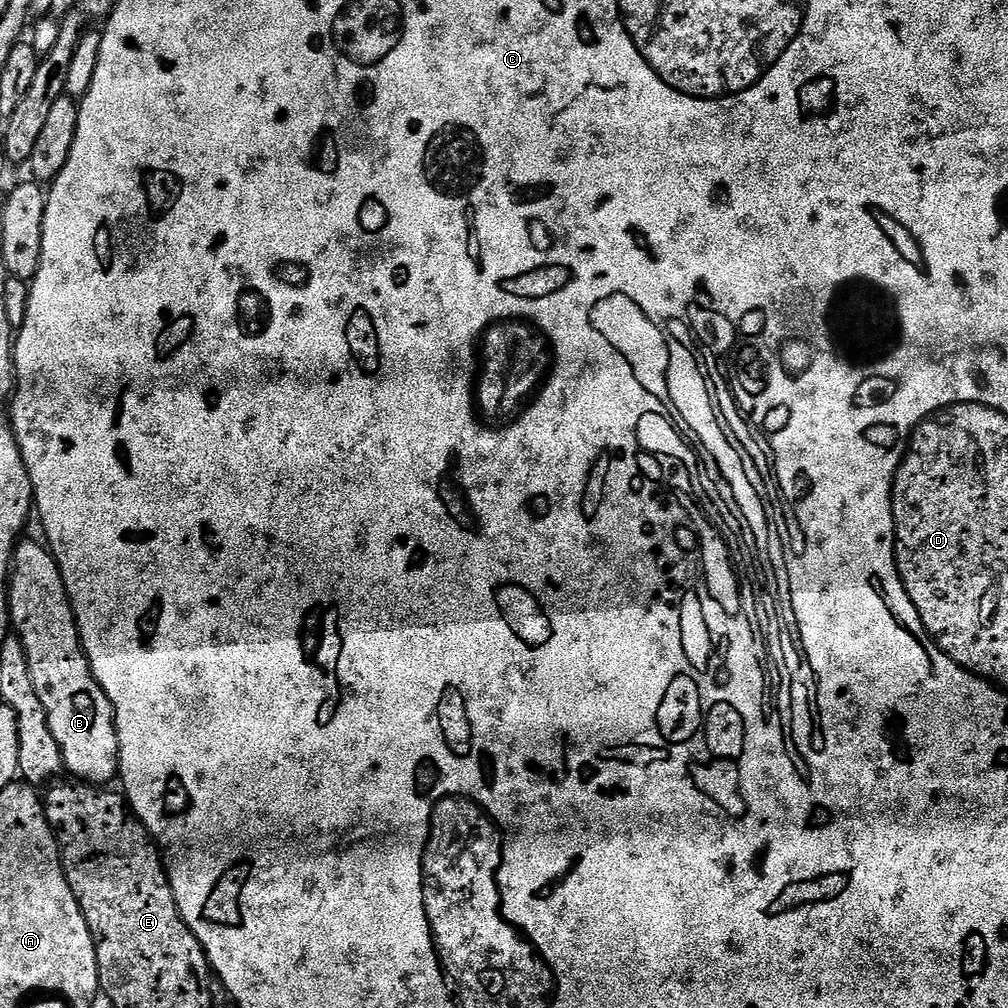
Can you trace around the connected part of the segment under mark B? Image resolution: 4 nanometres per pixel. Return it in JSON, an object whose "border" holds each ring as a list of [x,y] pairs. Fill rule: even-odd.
{"border":[[[25,539],[20,542],[16,548],[15,565],[12,569],[11,588],[9,590],[9,609],[12,611],[12,628],[15,635],[20,637],[22,646],[24,647],[24,655],[28,657],[30,662],[30,674],[34,682],[34,690],[38,690],[38,698],[42,698],[42,706],[46,710],[46,718],[50,726],[50,734],[54,734],[54,739],[58,741],[58,746],[62,750],[62,758],[64,759],[65,769],[70,773],[73,772],[77,781],[86,784],[95,784],[97,786],[111,785],[111,780],[117,779],[120,770],[120,747],[118,746],[118,734],[116,733],[116,715],[112,709],[110,698],[106,698],[106,694],[102,690],[102,686],[98,686],[98,682],[94,678],[92,668],[88,665],[88,656],[84,652],[84,646],[80,643],[80,631],[76,625],[76,619],[72,613],[72,604],[68,600],[68,591],[62,582],[62,574],[60,568],[56,565],[56,560],[52,557],[51,551],[43,543],[35,544],[34,541]]]}

